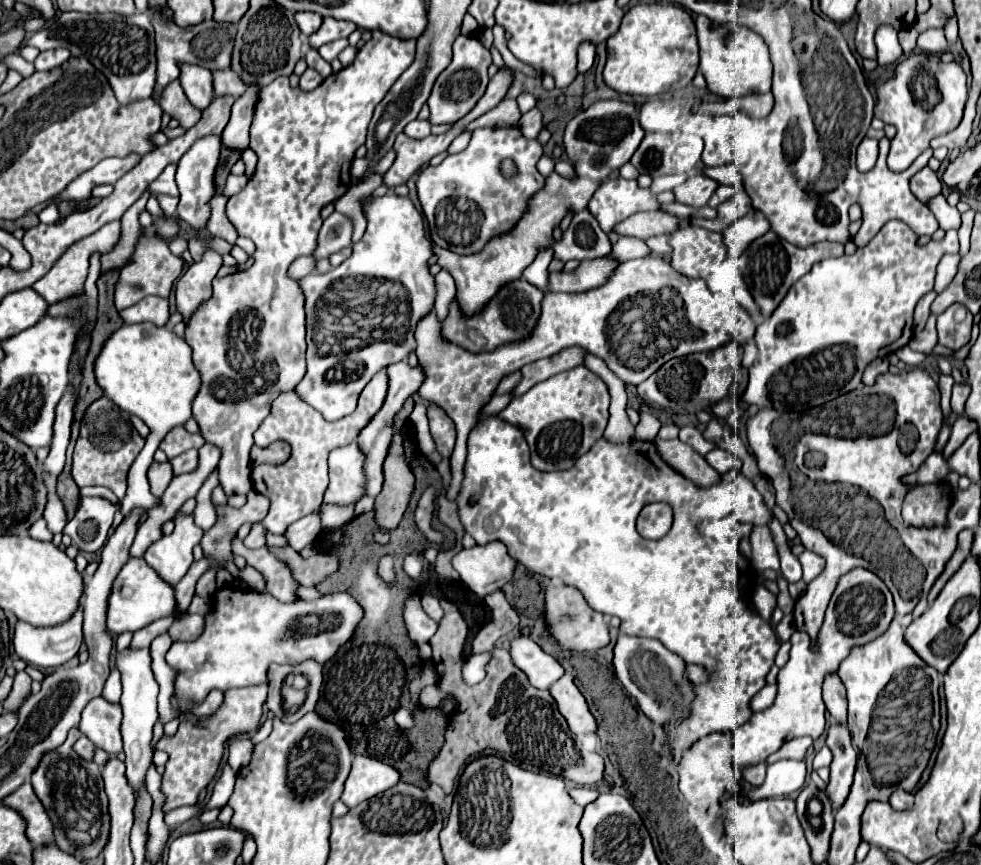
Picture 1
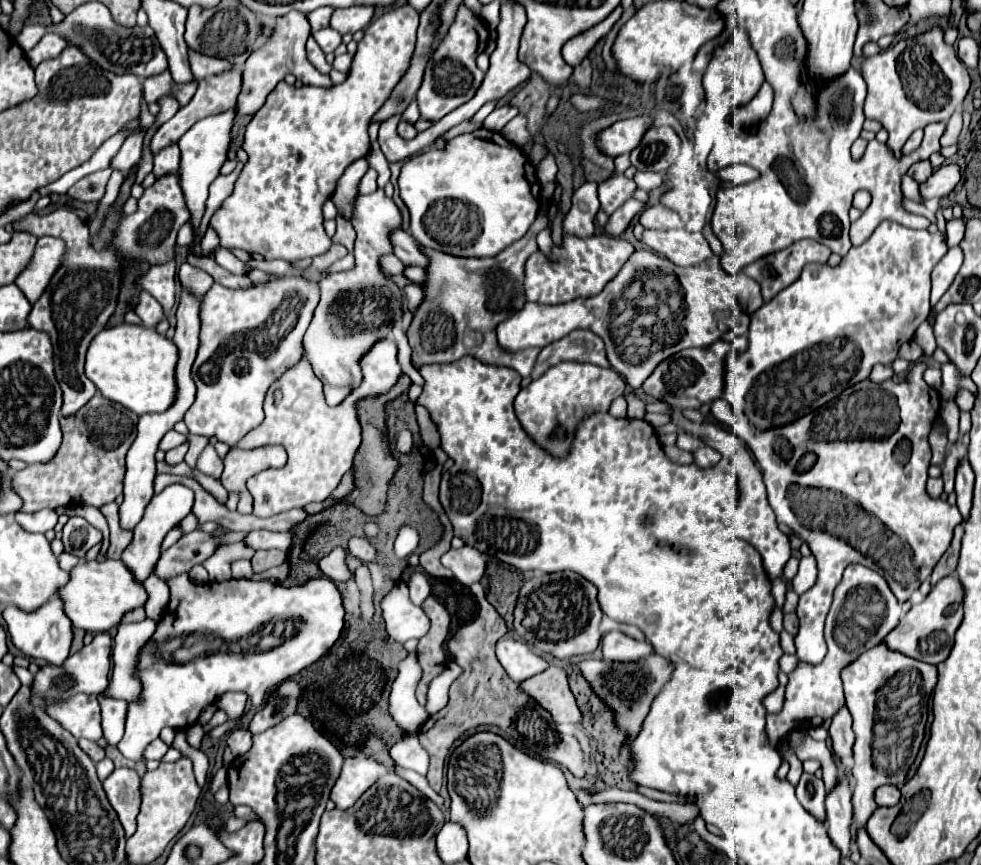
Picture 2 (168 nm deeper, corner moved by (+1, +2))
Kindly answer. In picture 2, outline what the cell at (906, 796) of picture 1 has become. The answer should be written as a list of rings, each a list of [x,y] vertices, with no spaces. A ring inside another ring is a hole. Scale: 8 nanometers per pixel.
[[[892,784],[880,786],[878,790],[874,790],[874,800],[878,806],[896,806],[900,800],[900,790]]]

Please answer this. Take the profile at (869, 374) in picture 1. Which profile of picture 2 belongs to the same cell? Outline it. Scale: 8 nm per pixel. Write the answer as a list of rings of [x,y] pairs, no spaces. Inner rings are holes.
[[[874,366],[872,374],[870,374],[870,378],[874,382],[884,382],[884,380],[890,380],[892,376],[894,376],[894,372],[892,372],[890,366]]]

